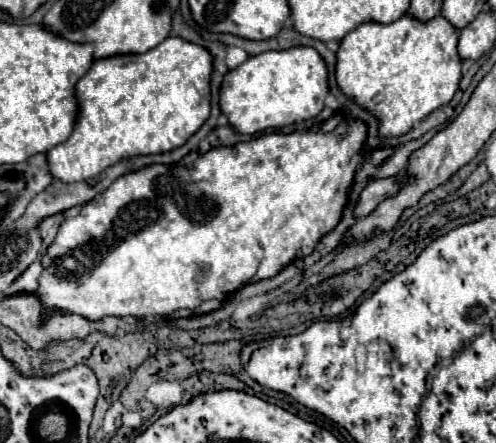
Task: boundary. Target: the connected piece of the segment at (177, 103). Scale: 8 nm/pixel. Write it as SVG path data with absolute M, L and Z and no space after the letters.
M168 36L164 42L160 42L156 48L144 52L144 54L122 54L122 56L108 56L108 58L100 58L98 62L94 60L92 68L86 72L86 76L76 84L76 96L78 96L78 106L80 106L80 114L78 114L78 122L76 128L72 130L70 138L58 146L54 146L48 152L48 164L50 164L50 172L56 180L66 180L66 182L78 182L78 180L88 180L92 176L96 176L98 172L106 170L108 166L116 164L118 160L130 158L130 156L138 156L138 154L158 154L158 152L168 152L174 150L182 144L186 144L186 140L200 130L200 126L208 120L210 116L210 78L214 72L214 56L204 48L198 46L190 40L184 40L180 36Z

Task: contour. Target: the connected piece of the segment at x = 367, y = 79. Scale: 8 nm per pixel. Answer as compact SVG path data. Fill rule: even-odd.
M408 14L392 24L362 22L350 34L342 38L336 60L336 80L344 94L352 96L360 106L368 108L380 118L380 136L400 136L406 134L414 122L426 118L432 110L448 104L458 90L462 78L462 58L458 54L458 28L444 16L434 16L432 20L418 20Z

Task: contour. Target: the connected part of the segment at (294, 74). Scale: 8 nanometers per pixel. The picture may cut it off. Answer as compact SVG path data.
M312 46L270 50L250 56L224 76L220 108L236 132L256 134L266 128L282 128L318 116L324 108L328 88L328 66Z

